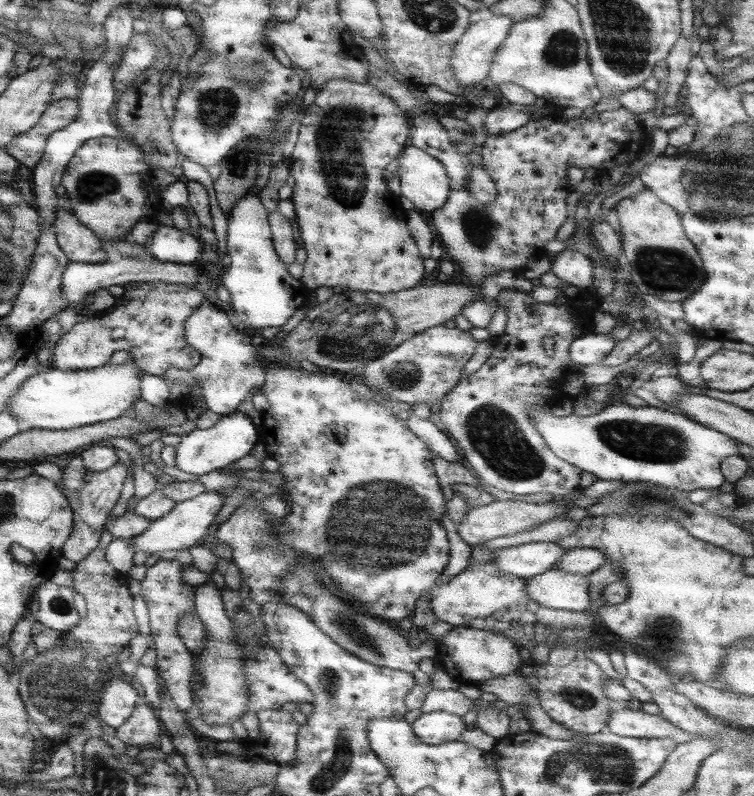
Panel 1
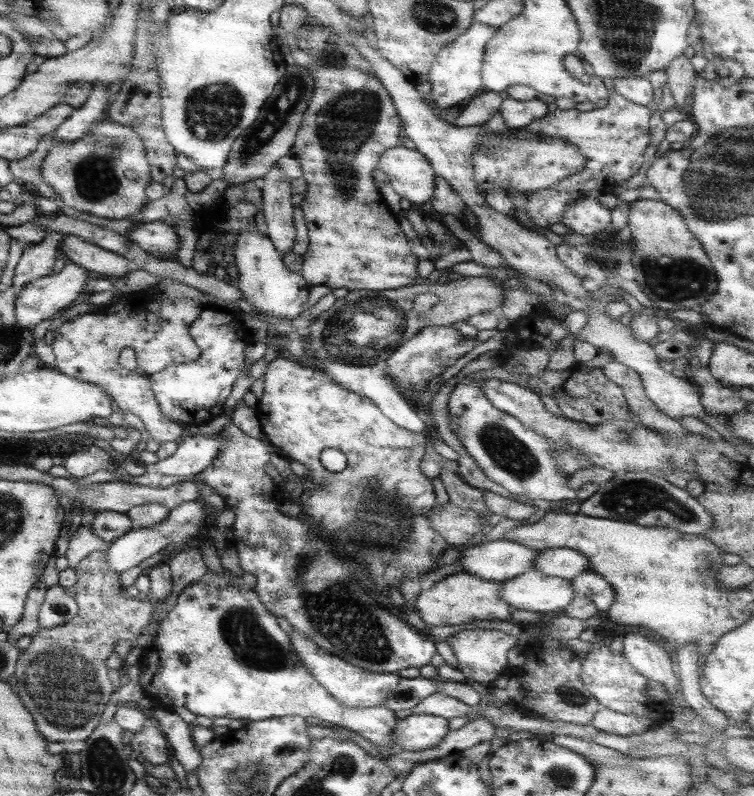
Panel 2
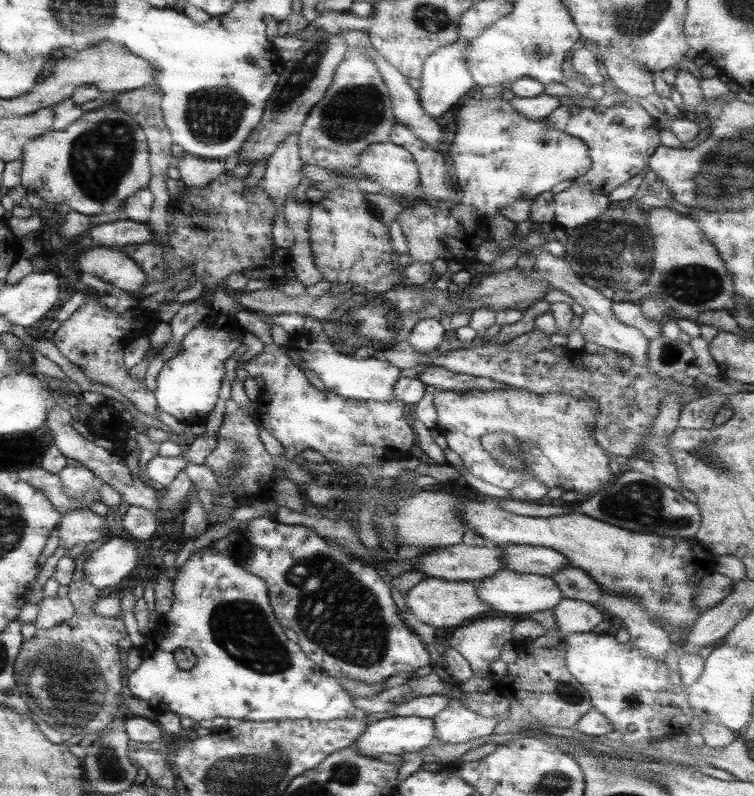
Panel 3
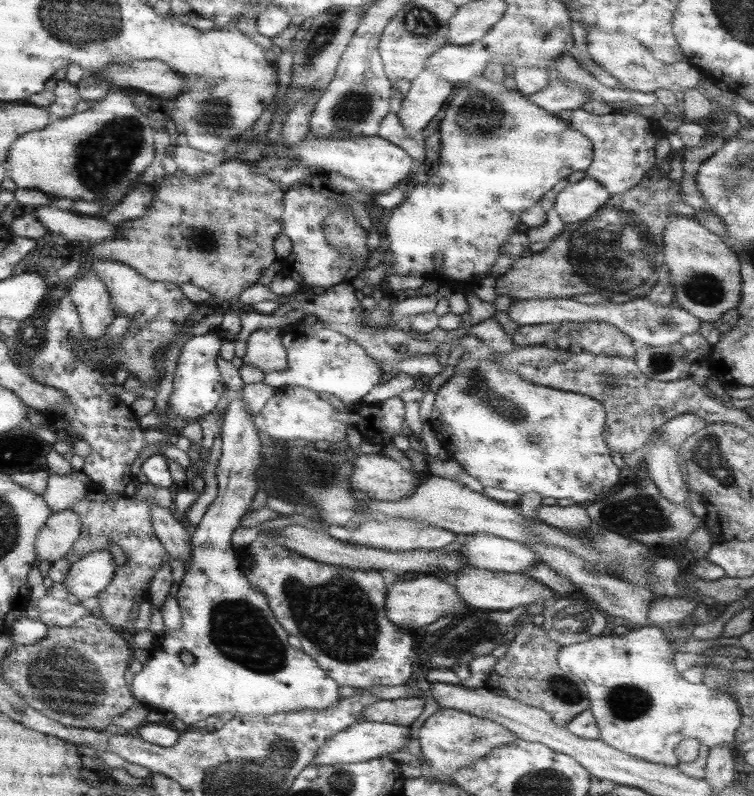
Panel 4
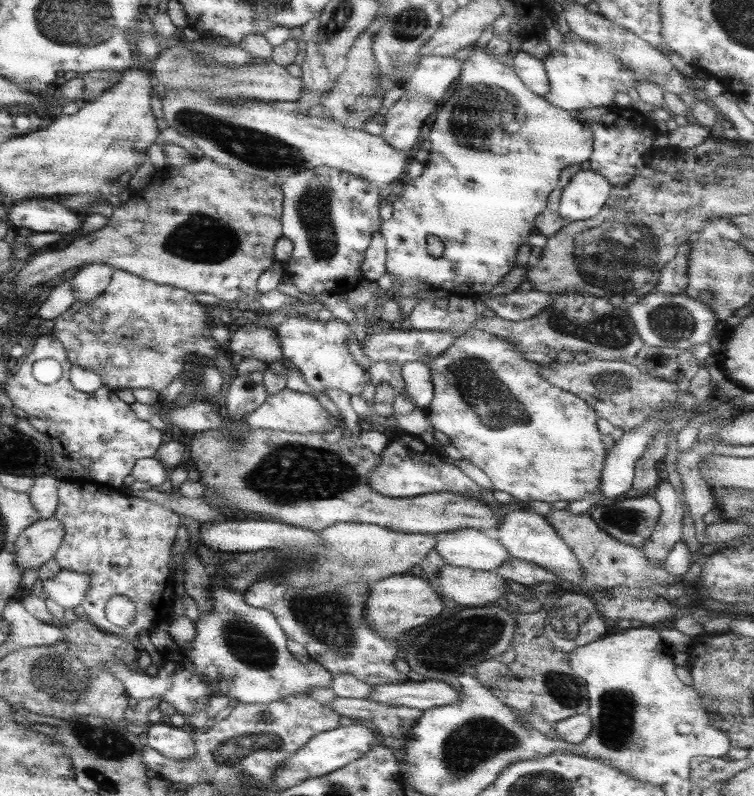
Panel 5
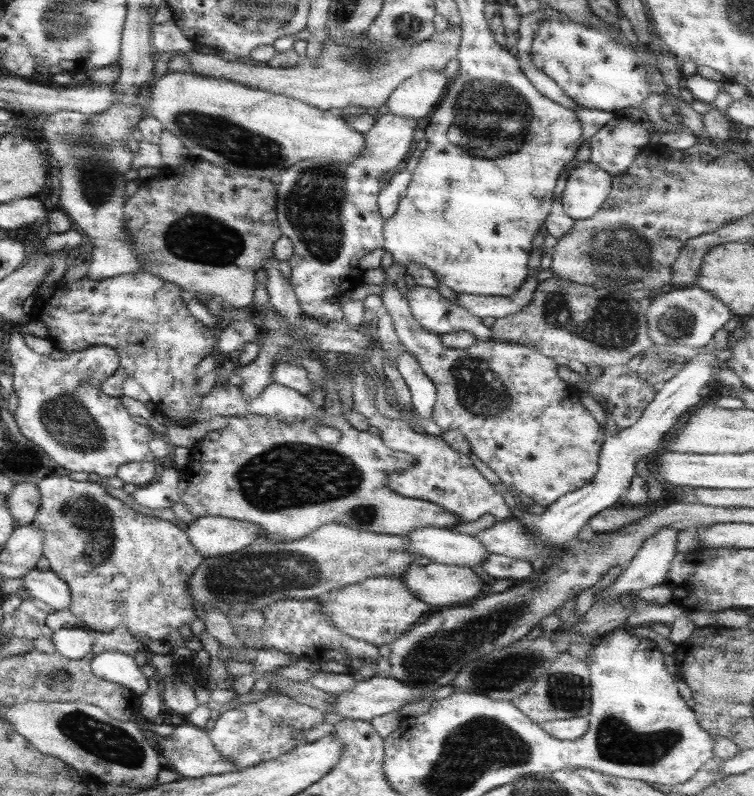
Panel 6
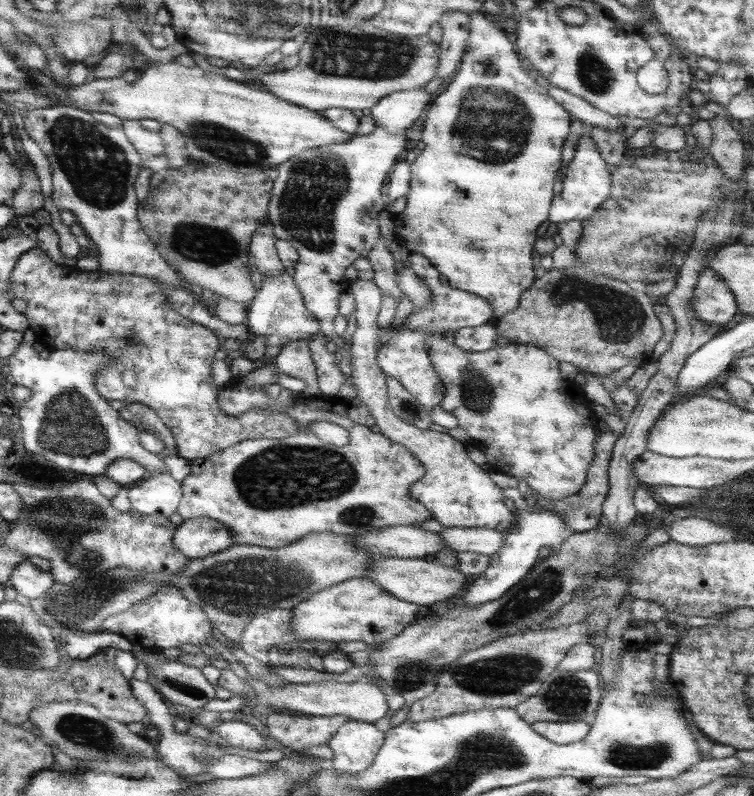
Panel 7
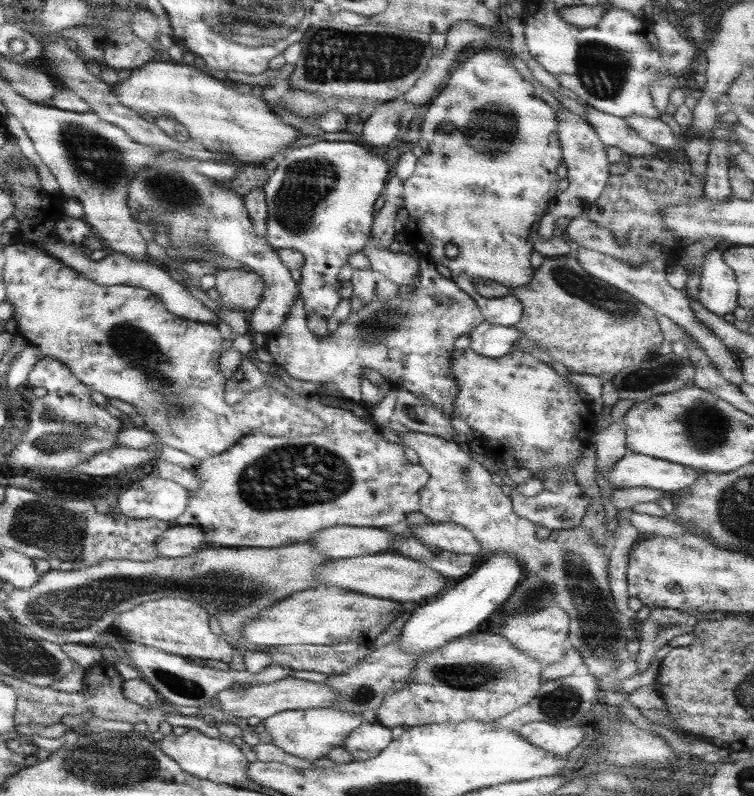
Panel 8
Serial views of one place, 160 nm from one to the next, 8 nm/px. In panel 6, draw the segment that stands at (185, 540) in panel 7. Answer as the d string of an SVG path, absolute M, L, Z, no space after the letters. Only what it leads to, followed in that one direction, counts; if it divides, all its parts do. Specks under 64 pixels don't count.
M219 516L197 517L185 531L190 546L203 558L219 557L247 545L262 543L261 530L251 523Z

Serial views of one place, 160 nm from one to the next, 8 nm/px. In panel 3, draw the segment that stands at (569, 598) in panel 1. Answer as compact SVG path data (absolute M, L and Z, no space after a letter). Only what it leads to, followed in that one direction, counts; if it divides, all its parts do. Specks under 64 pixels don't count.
M501 570L489 578L475 582L475 594L483 604L489 605L493 610L505 614L531 614L552 609L562 600L559 588L551 577L538 574L518 573L515 571Z

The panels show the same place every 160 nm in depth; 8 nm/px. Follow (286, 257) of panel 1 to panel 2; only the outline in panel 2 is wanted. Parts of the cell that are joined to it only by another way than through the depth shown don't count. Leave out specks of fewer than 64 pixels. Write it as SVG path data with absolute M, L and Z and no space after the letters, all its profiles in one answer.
M273 165L271 170L258 181L261 194L261 217L258 219L262 229L265 231L267 238L275 247L277 252L282 255L290 252L293 246L294 228L291 214L293 214L293 206L291 205L291 190L289 178L286 178L279 172L279 167Z

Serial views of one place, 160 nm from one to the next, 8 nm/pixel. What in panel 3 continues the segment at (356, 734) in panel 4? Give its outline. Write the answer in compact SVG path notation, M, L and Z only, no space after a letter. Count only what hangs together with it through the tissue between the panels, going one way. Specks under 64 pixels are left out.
M392 716L366 725L351 746L361 756L378 754L402 755L419 752L436 741L433 721L418 716Z

